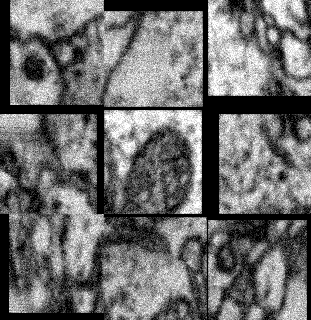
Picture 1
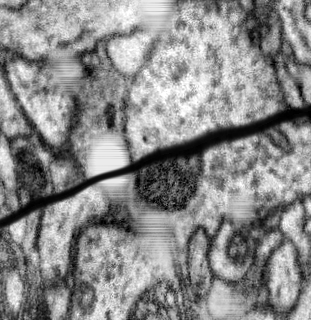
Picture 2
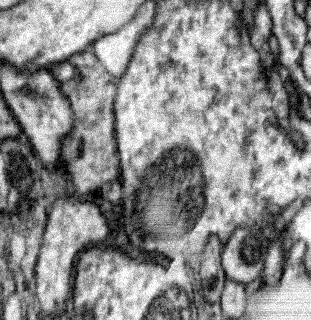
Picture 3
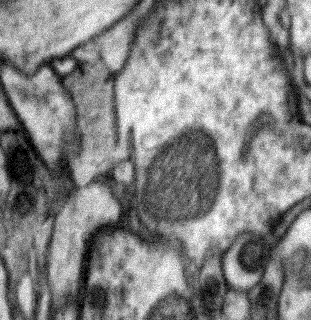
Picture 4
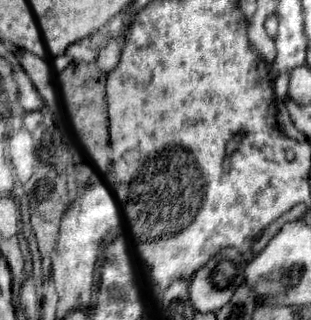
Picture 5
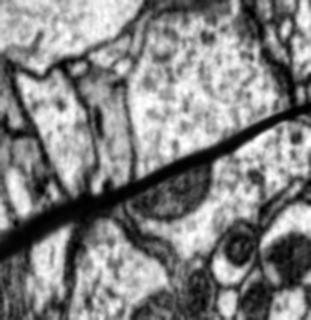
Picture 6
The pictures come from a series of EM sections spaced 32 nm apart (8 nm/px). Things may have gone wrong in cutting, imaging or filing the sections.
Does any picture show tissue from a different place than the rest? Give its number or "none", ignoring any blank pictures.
none

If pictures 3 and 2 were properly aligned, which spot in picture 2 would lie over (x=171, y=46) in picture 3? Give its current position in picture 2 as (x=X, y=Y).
(x=183, y=47)

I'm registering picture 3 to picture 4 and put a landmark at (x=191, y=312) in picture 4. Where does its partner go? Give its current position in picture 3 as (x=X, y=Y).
(x=191, y=307)

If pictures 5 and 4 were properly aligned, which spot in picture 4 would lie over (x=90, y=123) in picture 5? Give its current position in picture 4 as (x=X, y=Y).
(x=101, y=123)

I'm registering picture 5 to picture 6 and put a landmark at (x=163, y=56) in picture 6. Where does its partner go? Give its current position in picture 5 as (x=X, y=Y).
(x=147, y=47)

